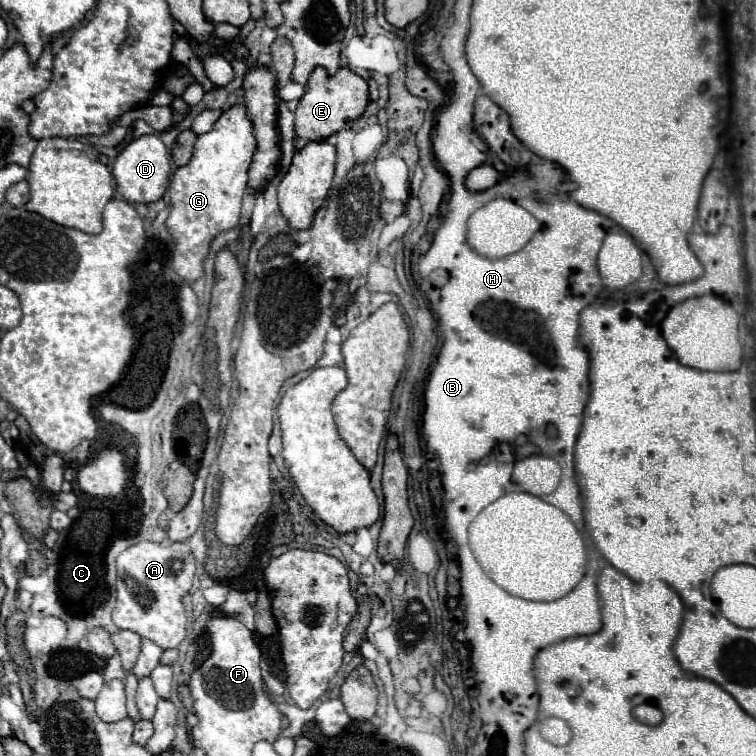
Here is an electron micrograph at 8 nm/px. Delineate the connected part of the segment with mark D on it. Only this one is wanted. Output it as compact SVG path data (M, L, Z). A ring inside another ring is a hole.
M142 135L130 141L112 167L112 175L116 179L116 191L130 203L154 203L162 199L170 185L170 153L158 135Z

